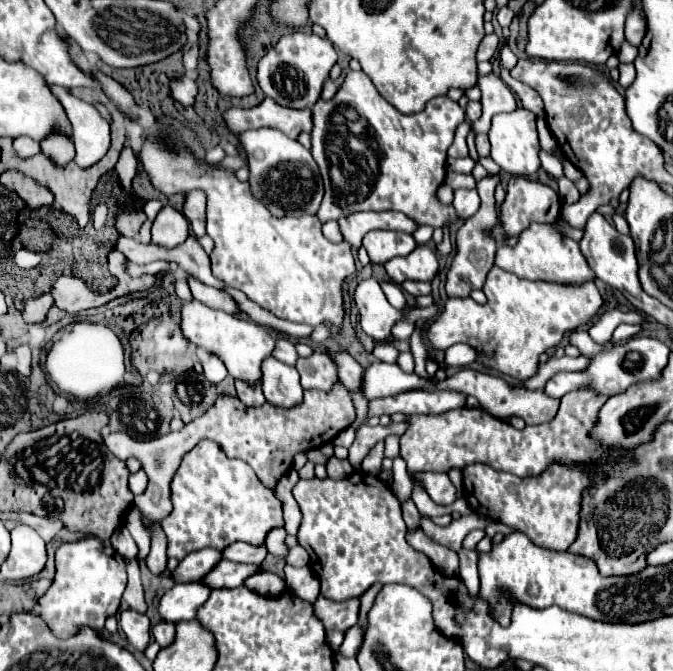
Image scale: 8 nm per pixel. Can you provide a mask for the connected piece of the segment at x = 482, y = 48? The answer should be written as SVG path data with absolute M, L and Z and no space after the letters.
M495 32L487 34L487 36L481 40L481 44L479 44L477 60L479 60L479 62L483 62L483 60L491 60L493 54L495 54L495 50L497 50L497 46L499 46L499 36L497 36Z

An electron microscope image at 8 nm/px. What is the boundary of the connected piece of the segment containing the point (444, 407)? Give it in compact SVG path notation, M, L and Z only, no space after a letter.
M413 390L407 394L397 394L391 398L377 398L369 402L367 420L373 416L383 414L441 414L453 408L465 406L463 394L453 392L425 392L425 390Z

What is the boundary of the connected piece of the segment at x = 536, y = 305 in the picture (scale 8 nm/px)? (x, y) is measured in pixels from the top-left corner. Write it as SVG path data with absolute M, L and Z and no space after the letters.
M493 266L487 274L483 292L487 296L487 304L449 298L439 316L427 326L425 338L433 350L447 350L457 342L469 344L477 352L477 364L517 380L535 376L539 354L559 346L565 334L591 322L603 304L603 298L593 282L583 286L533 282L517 278L497 266Z

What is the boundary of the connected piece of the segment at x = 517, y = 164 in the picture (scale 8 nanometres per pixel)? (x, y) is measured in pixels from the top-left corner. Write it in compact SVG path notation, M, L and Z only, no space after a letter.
M517 108L509 114L497 114L491 120L489 128L491 158L501 166L501 170L513 176L531 176L541 168L539 162L539 136L537 136L537 118L527 108Z

